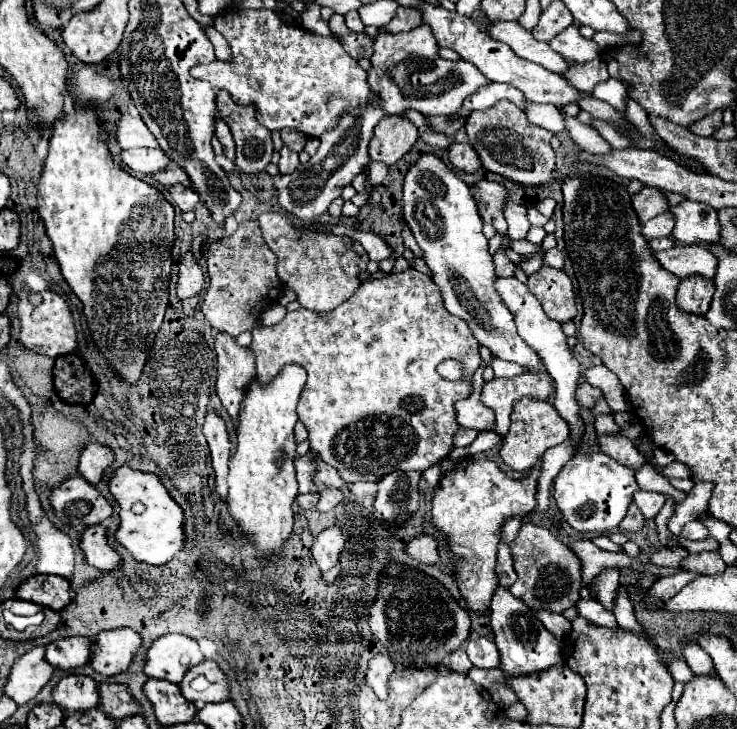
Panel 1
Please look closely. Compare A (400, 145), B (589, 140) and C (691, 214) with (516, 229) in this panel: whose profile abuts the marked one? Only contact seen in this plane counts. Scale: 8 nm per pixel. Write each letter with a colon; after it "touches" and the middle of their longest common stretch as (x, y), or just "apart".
A: apart
B: apart
C: apart

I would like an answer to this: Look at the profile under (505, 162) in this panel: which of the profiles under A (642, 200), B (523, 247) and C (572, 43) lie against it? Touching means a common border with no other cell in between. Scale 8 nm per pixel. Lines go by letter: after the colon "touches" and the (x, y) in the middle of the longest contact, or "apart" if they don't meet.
A: apart
B: apart
C: apart

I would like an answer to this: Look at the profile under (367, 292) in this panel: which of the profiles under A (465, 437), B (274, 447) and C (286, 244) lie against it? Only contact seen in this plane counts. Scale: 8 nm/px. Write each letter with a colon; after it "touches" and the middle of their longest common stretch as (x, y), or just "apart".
A: touches (454, 435)
B: touches (301, 390)
C: touches (334, 309)

